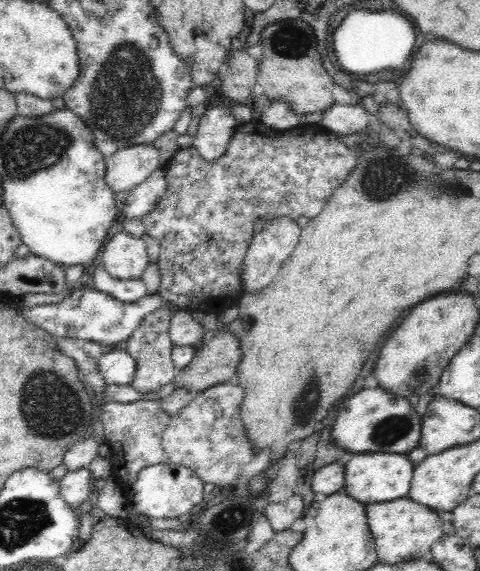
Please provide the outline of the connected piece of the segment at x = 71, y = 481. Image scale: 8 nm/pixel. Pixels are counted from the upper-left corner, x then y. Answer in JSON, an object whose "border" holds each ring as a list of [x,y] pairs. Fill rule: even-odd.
{"border":[[[83,467],[74,471],[68,470],[66,475],[59,481],[60,494],[64,498],[64,503],[68,506],[80,507],[81,503],[89,500],[90,487],[95,479],[90,477],[90,469]]]}

